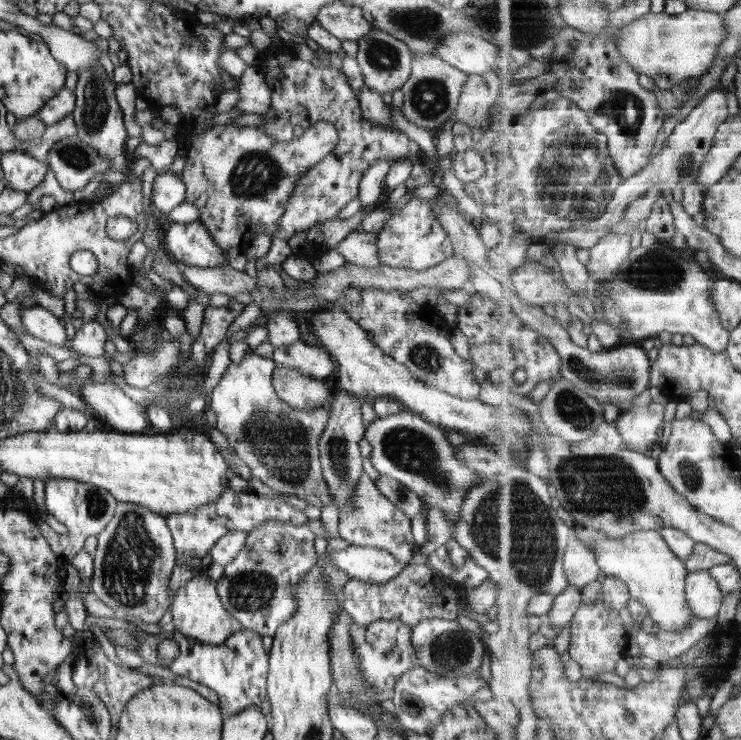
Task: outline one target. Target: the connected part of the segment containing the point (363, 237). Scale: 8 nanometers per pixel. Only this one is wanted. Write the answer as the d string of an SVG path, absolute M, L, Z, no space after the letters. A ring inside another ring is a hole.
M353 231L337 244L335 249L344 256L346 263L364 268L380 267L376 233Z

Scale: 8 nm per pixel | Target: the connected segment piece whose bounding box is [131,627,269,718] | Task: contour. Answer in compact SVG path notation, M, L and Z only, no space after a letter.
M134 627L131 633L137 640L137 653L143 662L160 665L158 645L167 638L172 638L180 647L180 656L169 664L170 670L178 676L198 681L218 694L219 708L224 718L231 717L249 706L259 706L267 697L267 674L269 672L269 655L262 647L262 636L244 627L232 633L222 644L211 645L184 636L175 628L163 630L158 634L147 634Z

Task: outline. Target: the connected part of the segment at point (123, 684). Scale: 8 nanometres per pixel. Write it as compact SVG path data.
M81 646L74 660L74 672L72 680L74 684L91 686L91 689L99 696L101 702L106 705L108 712L112 716L121 716L126 703L143 688L152 686L153 677L138 673L134 668L124 668L117 666L110 661L101 650L101 647L88 649Z

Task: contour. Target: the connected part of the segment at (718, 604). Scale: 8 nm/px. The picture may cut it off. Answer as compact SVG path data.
M711 570L692 571L689 576L689 599L698 617L720 616L724 608L725 590Z

